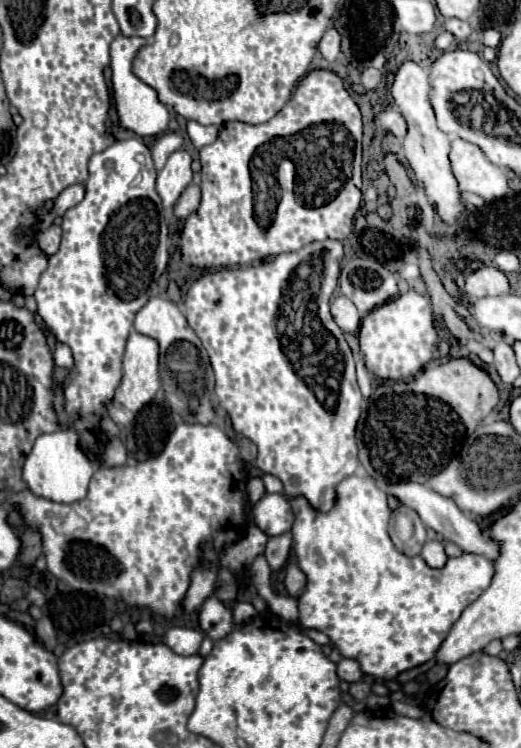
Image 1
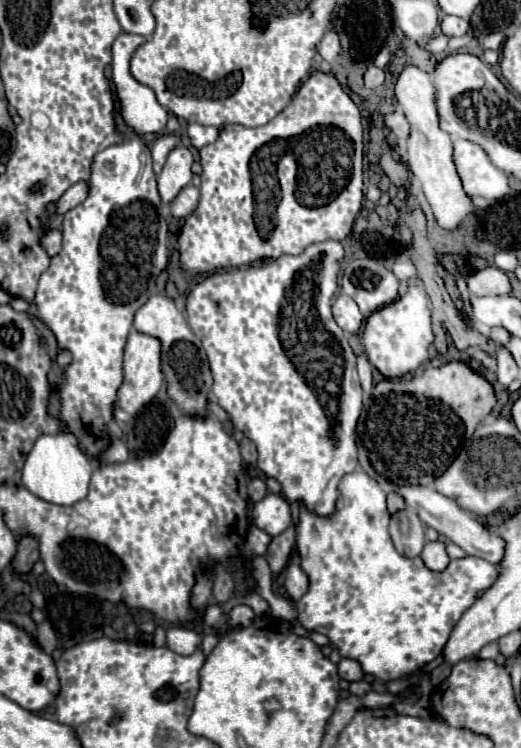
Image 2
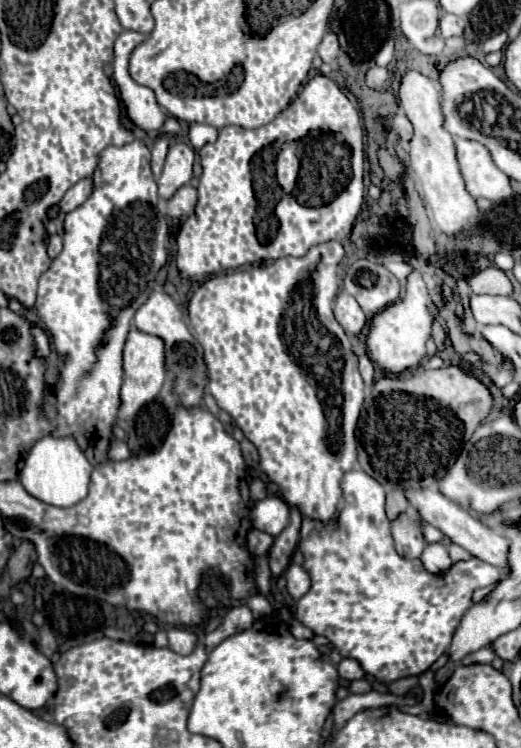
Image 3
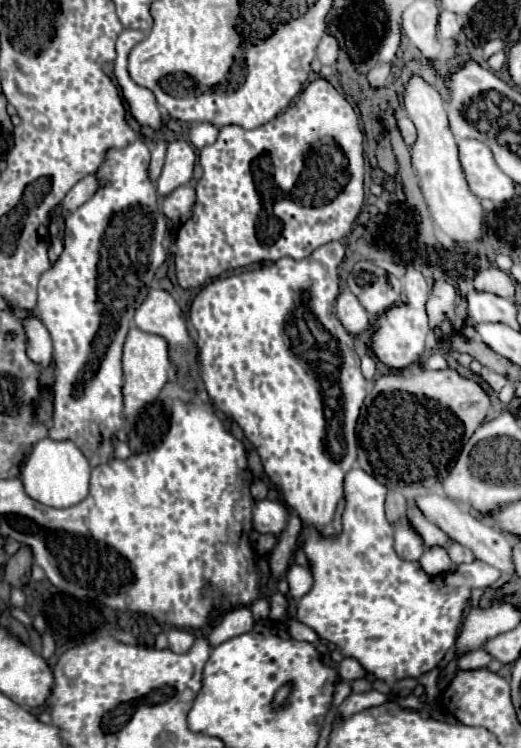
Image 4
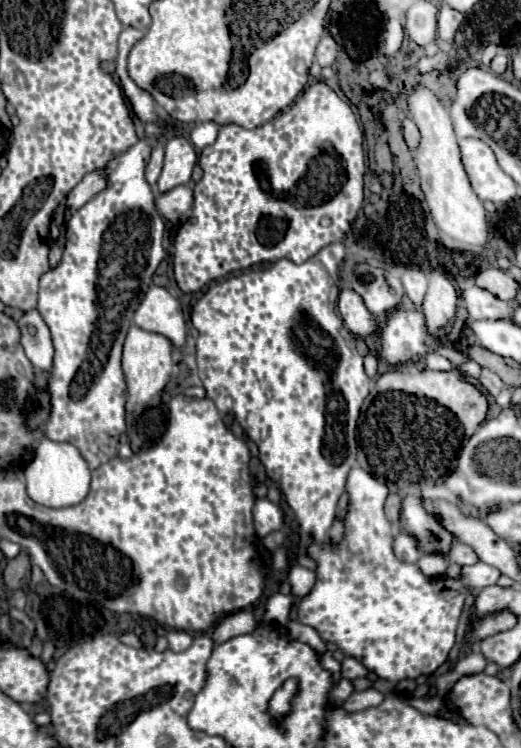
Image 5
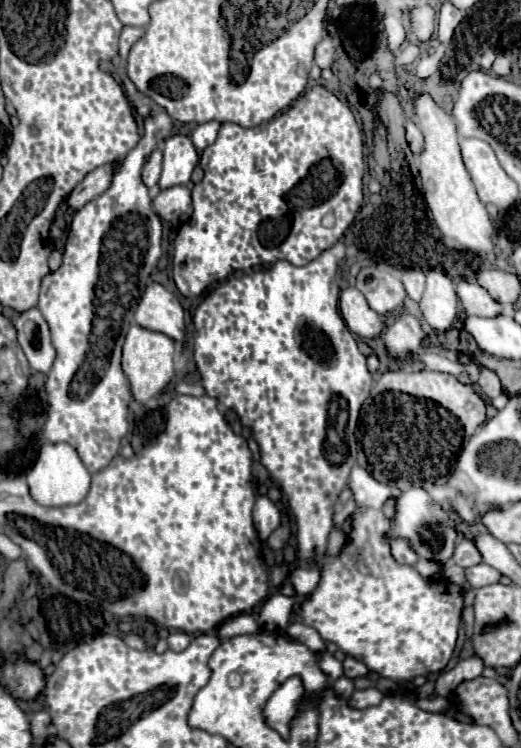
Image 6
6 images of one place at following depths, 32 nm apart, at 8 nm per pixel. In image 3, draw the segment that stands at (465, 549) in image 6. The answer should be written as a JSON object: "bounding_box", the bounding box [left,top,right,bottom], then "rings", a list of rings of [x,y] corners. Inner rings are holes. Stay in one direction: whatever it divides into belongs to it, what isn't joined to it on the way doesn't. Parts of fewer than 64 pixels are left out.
{"bounding_box":[448,544,472,562],"rings":[[[448,544],[448,554],[452,558],[452,562],[460,562],[460,560],[470,560],[472,554],[464,548],[460,548],[458,544]]]}

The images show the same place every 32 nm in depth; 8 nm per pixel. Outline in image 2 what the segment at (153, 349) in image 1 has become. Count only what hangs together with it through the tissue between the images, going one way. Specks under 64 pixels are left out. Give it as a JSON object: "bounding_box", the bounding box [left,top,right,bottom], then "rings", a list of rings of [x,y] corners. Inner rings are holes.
{"bounding_box":[114,328,164,422],"rings":[[[132,328],[128,334],[126,348],[124,348],[124,382],[118,390],[114,420],[128,422],[130,418],[134,418],[136,412],[144,404],[152,402],[152,398],[158,394],[162,382],[164,382],[164,374],[162,374],[162,344],[160,344],[160,340]]]}

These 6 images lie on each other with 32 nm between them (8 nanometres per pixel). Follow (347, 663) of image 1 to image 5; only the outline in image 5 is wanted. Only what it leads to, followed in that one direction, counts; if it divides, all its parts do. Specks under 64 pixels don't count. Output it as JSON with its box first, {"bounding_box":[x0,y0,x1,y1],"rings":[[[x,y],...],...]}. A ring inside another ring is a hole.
{"bounding_box":[342,658,368,680],"rings":[[[344,658],[344,662],[342,662],[342,676],[344,678],[356,680],[356,678],[362,678],[366,674],[368,674],[368,670],[356,658]]]}

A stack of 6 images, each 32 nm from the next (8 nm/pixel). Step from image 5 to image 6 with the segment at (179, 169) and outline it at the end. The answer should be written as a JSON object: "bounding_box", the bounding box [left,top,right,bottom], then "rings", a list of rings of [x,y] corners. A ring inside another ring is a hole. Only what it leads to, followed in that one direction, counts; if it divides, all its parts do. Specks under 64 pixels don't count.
{"bounding_box":[158,134,198,188],"rings":[[[174,134],[164,142],[164,162],[158,186],[170,188],[188,184],[194,166],[198,164],[198,152],[186,134]]]}

